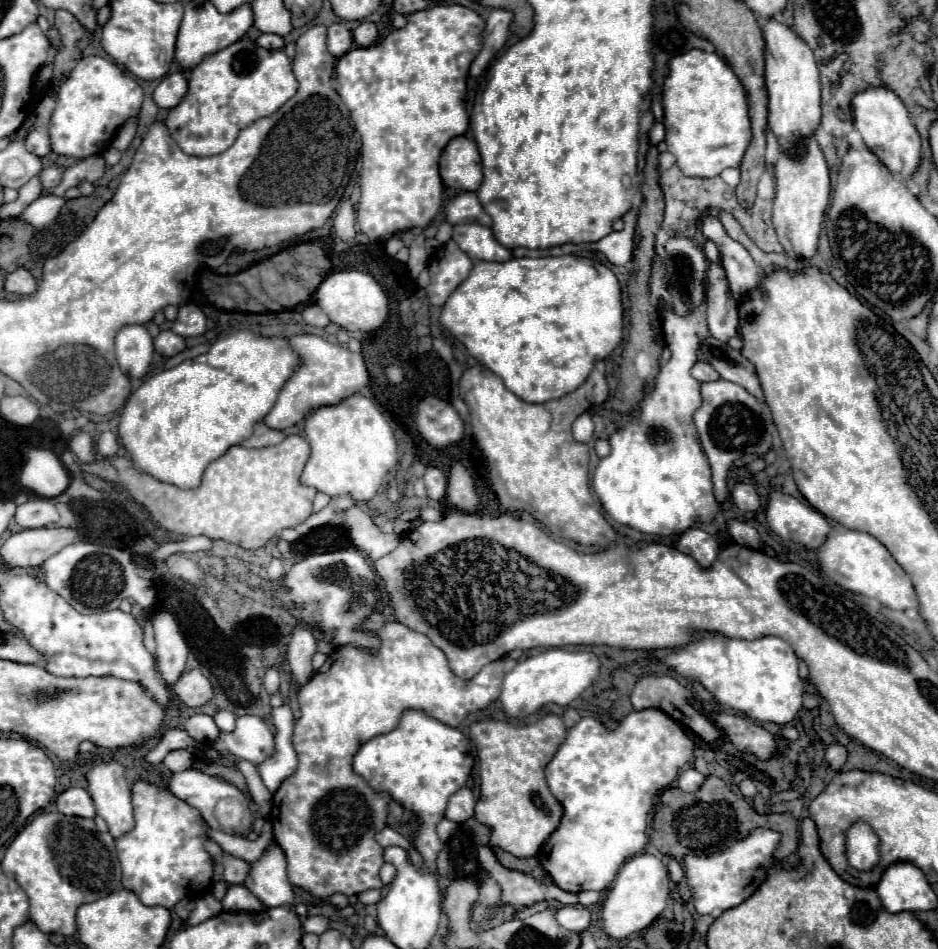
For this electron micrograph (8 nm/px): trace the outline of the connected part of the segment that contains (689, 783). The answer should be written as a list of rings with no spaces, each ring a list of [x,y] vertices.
[[[687,768],[679,774],[677,778],[677,786],[683,792],[697,792],[697,788],[701,788],[701,784],[705,782],[705,776],[701,772],[697,772],[695,768]]]

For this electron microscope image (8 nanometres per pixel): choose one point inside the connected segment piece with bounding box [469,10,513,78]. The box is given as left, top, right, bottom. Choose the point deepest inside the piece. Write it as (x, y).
(497, 24)

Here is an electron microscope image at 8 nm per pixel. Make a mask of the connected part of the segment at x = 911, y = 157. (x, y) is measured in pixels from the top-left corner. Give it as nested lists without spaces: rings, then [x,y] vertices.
[[[867,88],[853,102],[853,124],[859,130],[865,146],[889,168],[889,172],[909,178],[921,166],[921,138],[901,98],[887,88]]]

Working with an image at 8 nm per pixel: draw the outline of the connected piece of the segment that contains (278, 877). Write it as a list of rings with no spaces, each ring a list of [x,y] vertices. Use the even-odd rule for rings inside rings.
[[[271,846],[263,856],[251,864],[251,872],[245,880],[245,886],[253,896],[257,896],[267,908],[293,904],[295,894],[287,878],[285,854],[279,846]]]

